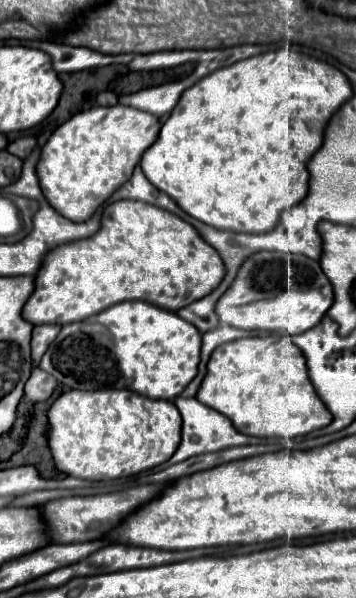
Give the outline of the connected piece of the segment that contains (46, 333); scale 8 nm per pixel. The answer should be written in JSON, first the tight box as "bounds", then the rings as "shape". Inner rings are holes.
{"bounds":[32,325,60,365],"shape":[[[36,325],[34,327],[34,335],[32,335],[32,359],[34,359],[34,365],[38,365],[40,357],[44,355],[48,345],[56,339],[58,333],[60,333],[60,325]]]}

